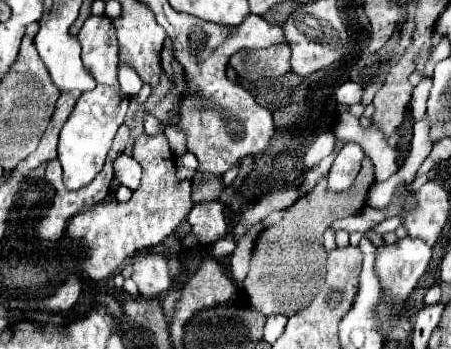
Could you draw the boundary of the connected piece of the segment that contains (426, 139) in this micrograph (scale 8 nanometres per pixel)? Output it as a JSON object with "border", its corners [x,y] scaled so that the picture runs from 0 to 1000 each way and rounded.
{"border":[[[942,332],[933,350],[920,350],[916,361],[916,407],[911,407],[911,447],[894,464],[894,533],[907,527],[907,516],[916,516],[920,493],[929,487],[929,476],[938,470],[938,458],[951,447],[956,436],[956,350],[951,338]]]}

